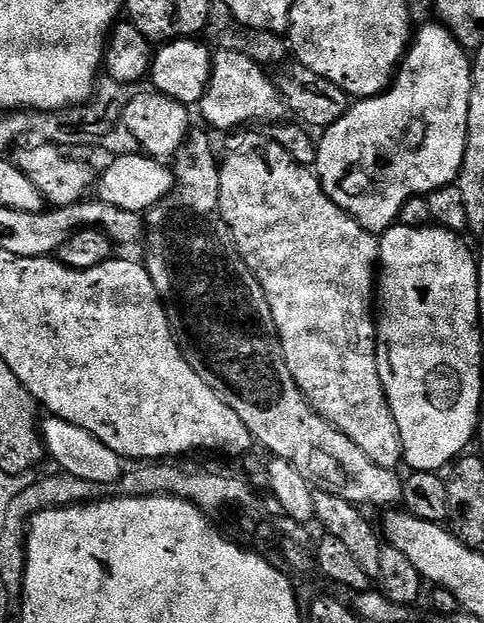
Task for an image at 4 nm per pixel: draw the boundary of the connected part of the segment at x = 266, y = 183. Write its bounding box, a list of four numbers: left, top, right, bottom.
[219,143,404,469]

